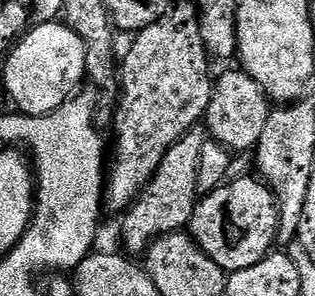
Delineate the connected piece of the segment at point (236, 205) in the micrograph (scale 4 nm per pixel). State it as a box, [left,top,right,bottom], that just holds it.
[188,178,278,272]

